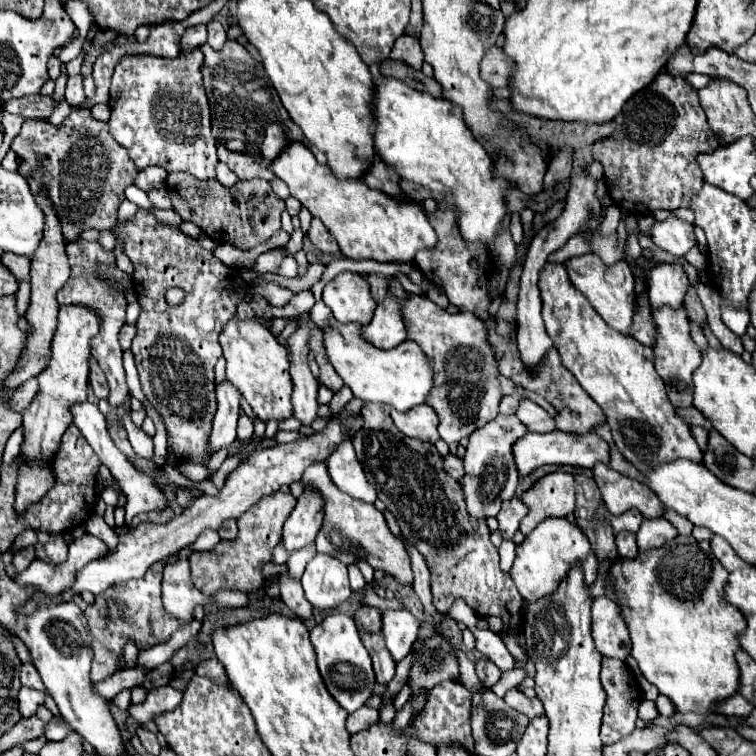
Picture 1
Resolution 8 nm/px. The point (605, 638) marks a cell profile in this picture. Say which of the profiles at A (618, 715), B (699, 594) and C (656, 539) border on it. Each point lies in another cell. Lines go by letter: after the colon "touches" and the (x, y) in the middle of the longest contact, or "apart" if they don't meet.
A: touches (613, 657)
B: touches (626, 626)
C: apart

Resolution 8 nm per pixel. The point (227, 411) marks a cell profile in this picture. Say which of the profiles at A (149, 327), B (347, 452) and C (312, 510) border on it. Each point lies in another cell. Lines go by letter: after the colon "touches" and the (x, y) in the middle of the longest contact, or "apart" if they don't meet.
A: touches (213, 419)
B: apart
C: apart

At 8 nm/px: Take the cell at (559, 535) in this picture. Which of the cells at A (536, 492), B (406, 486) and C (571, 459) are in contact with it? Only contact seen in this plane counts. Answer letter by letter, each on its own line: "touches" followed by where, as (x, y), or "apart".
A: touches (545, 520)
B: touches (516, 588)
C: apart

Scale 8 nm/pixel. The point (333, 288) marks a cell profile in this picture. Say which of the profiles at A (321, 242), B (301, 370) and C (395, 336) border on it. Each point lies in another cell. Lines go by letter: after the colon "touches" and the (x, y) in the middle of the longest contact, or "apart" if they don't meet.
A: apart
B: apart
C: touches (372, 317)

